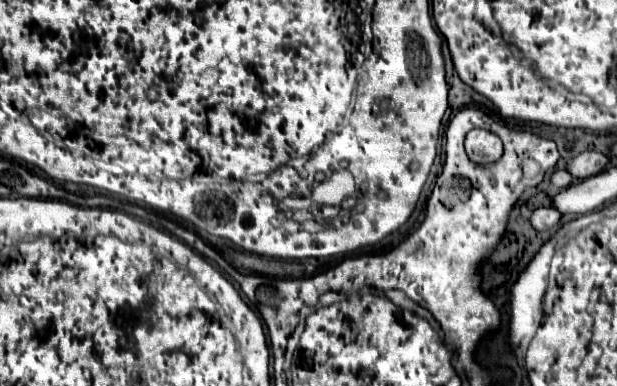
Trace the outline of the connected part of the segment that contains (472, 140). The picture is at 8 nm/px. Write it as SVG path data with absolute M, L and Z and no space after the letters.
M475 128L465 138L465 150L473 162L487 165L500 159L503 154L503 144L493 132Z

